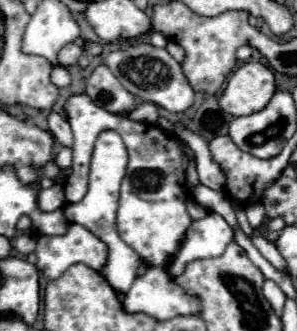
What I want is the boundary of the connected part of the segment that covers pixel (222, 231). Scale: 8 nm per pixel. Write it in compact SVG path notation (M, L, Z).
M207 213L203 219L197 219L187 229L187 239L171 261L169 277L179 277L183 267L195 259L219 257L225 247L231 243L233 231L225 219L217 213Z

